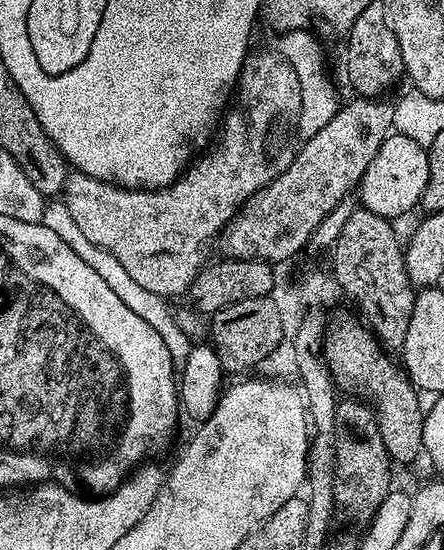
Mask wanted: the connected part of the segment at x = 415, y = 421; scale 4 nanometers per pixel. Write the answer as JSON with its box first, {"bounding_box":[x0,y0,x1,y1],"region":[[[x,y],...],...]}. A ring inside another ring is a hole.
{"bounding_box":[323,312,425,464],"region":[[[340,312],[327,321],[324,330],[323,358],[332,375],[332,383],[341,393],[351,394],[367,402],[376,414],[382,442],[389,457],[400,464],[408,464],[416,455],[421,455],[422,426],[425,409],[420,408],[421,397],[408,373],[399,363],[391,360],[379,340],[355,315]],[[353,316],[353,317],[352,317]],[[388,355],[388,356],[387,356]],[[417,396],[417,397],[416,397]]]}

